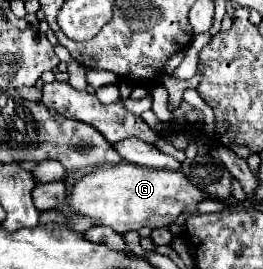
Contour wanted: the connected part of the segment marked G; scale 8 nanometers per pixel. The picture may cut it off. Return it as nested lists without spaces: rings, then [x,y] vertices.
[[[117,163],[101,165],[77,179],[69,193],[69,207],[79,215],[91,217],[97,225],[109,225],[117,233],[127,233],[145,225],[151,229],[171,225],[185,207],[193,209],[205,197],[181,171],[157,171],[133,163]]]

